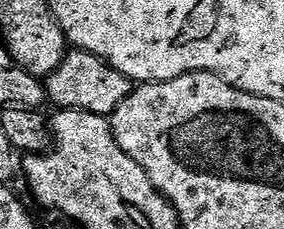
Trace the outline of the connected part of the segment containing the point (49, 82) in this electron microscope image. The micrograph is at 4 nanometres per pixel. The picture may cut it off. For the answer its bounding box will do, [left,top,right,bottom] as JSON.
[44,50,135,117]

